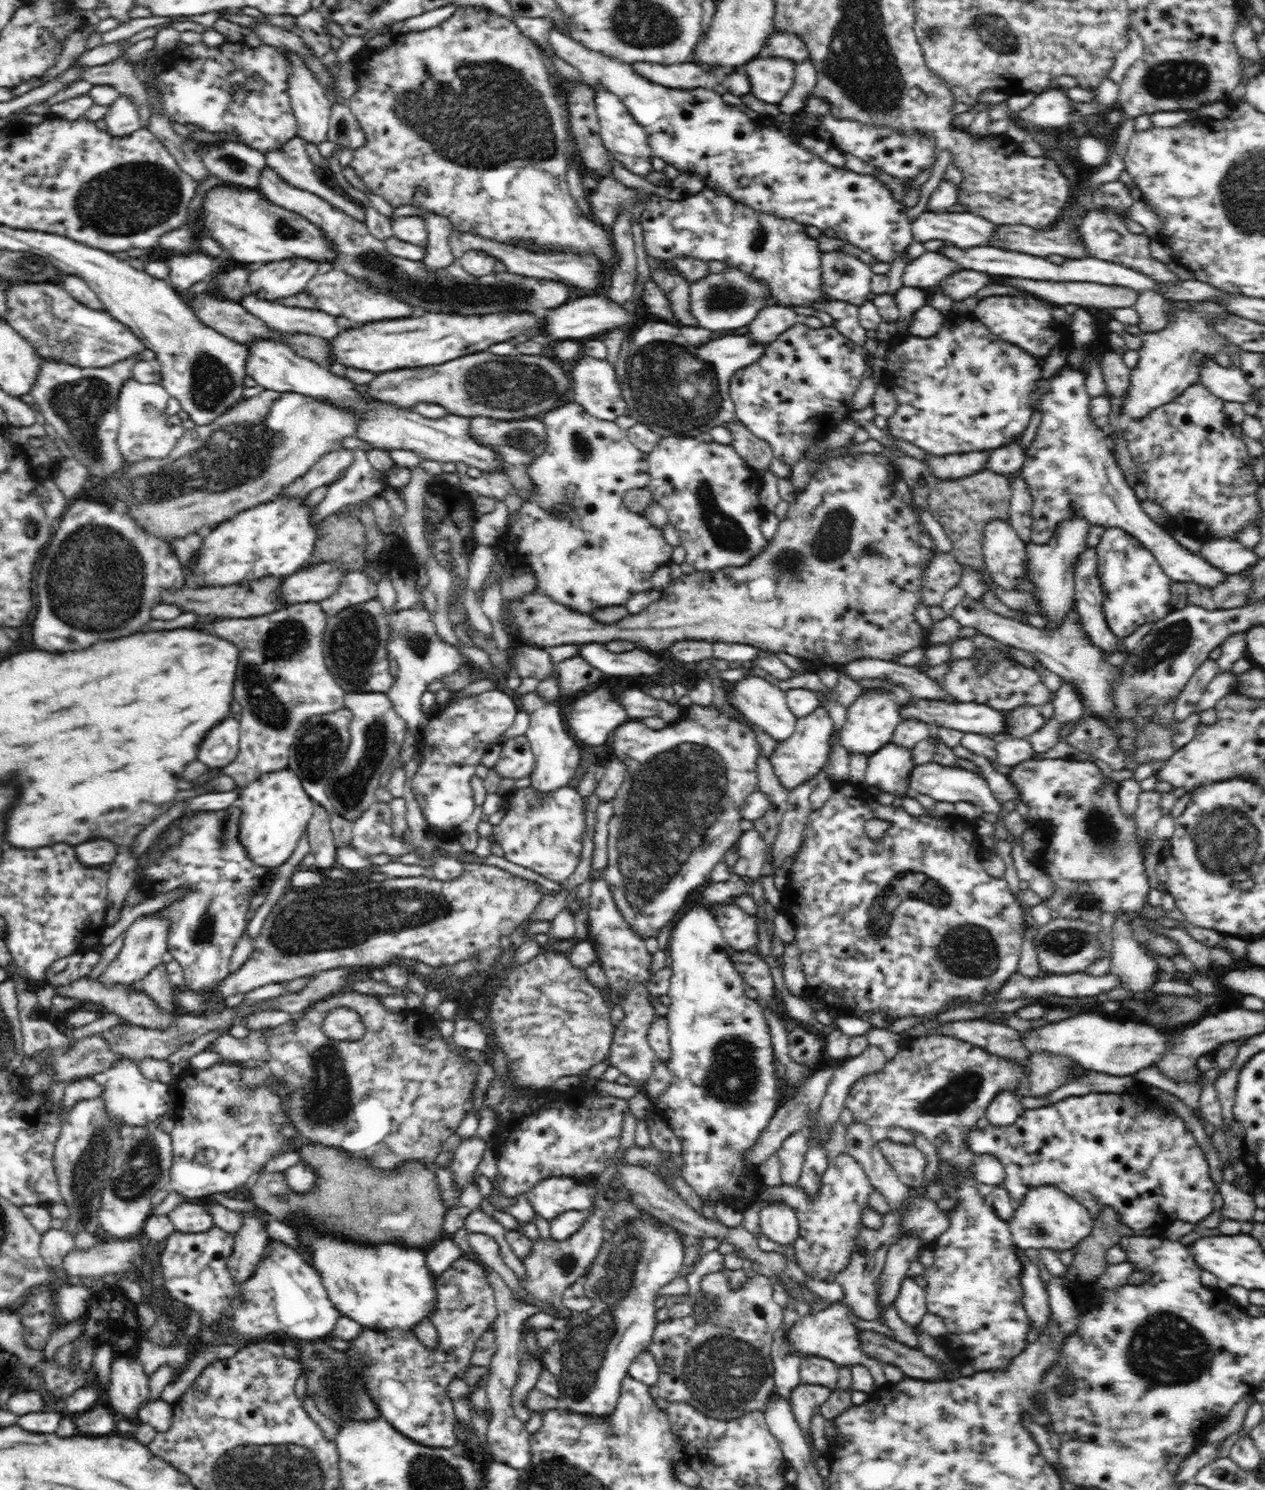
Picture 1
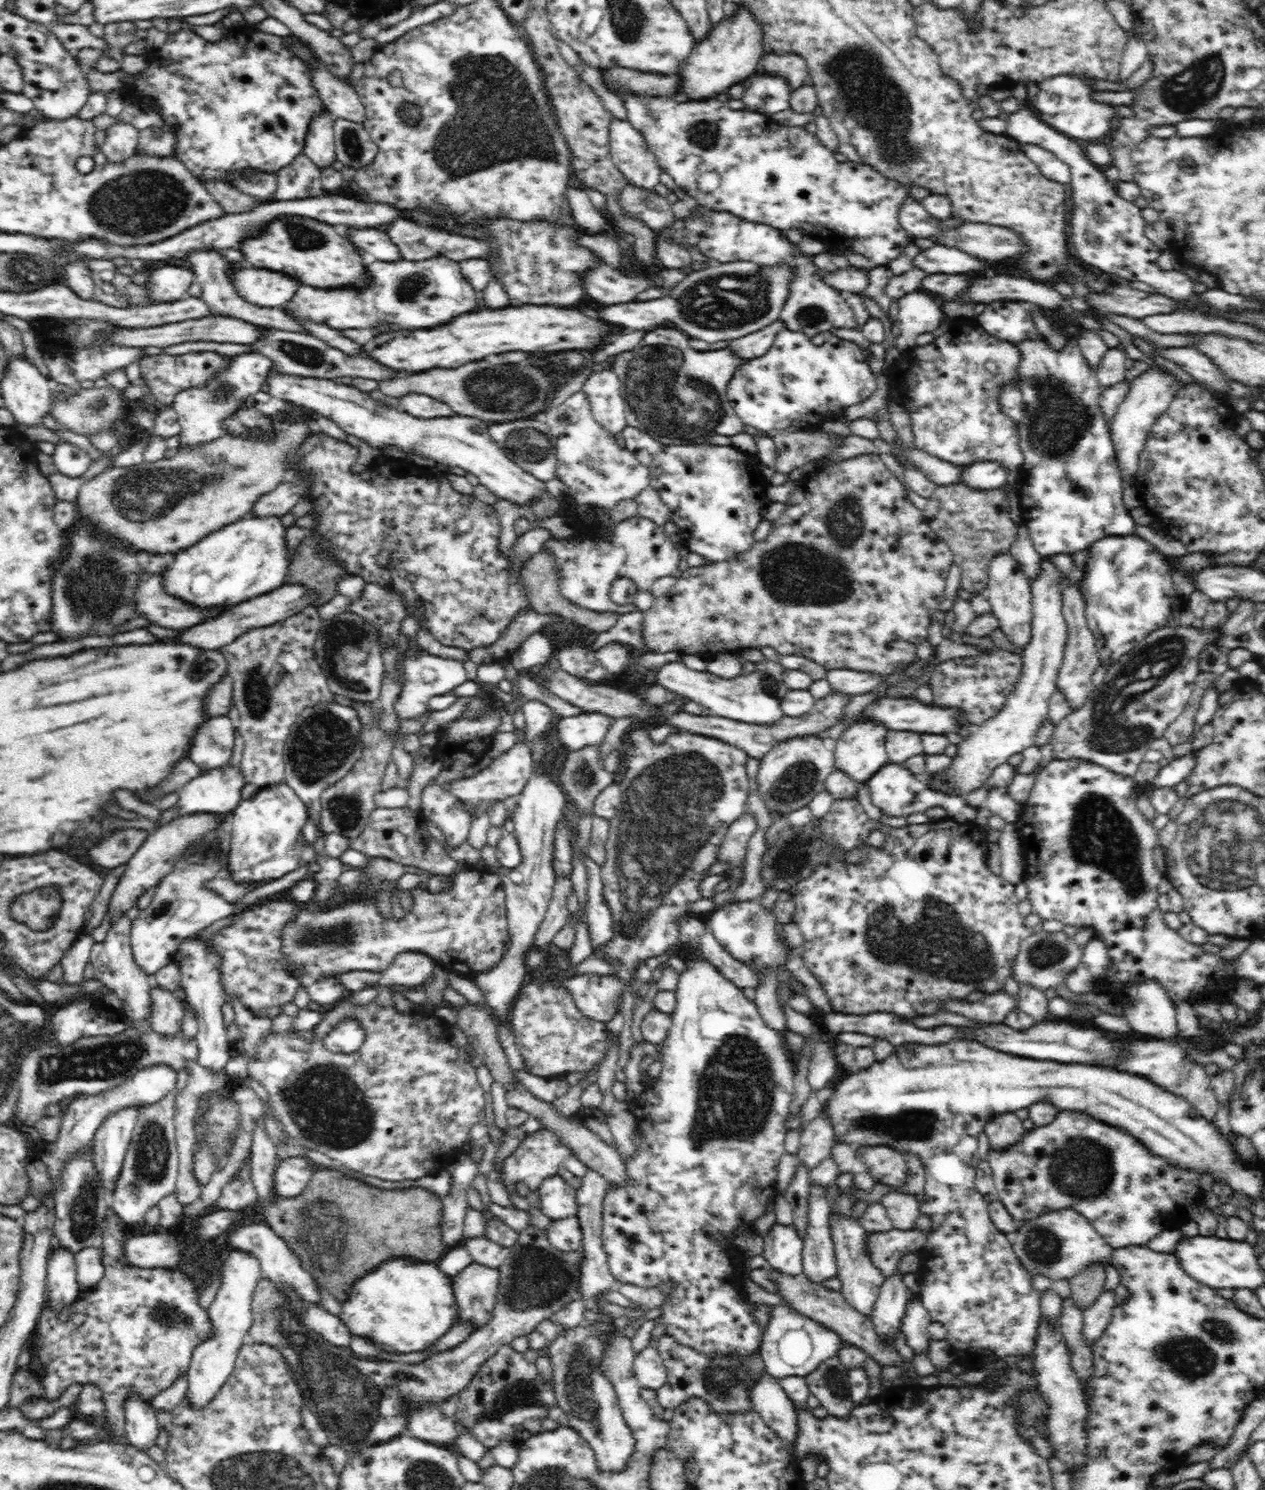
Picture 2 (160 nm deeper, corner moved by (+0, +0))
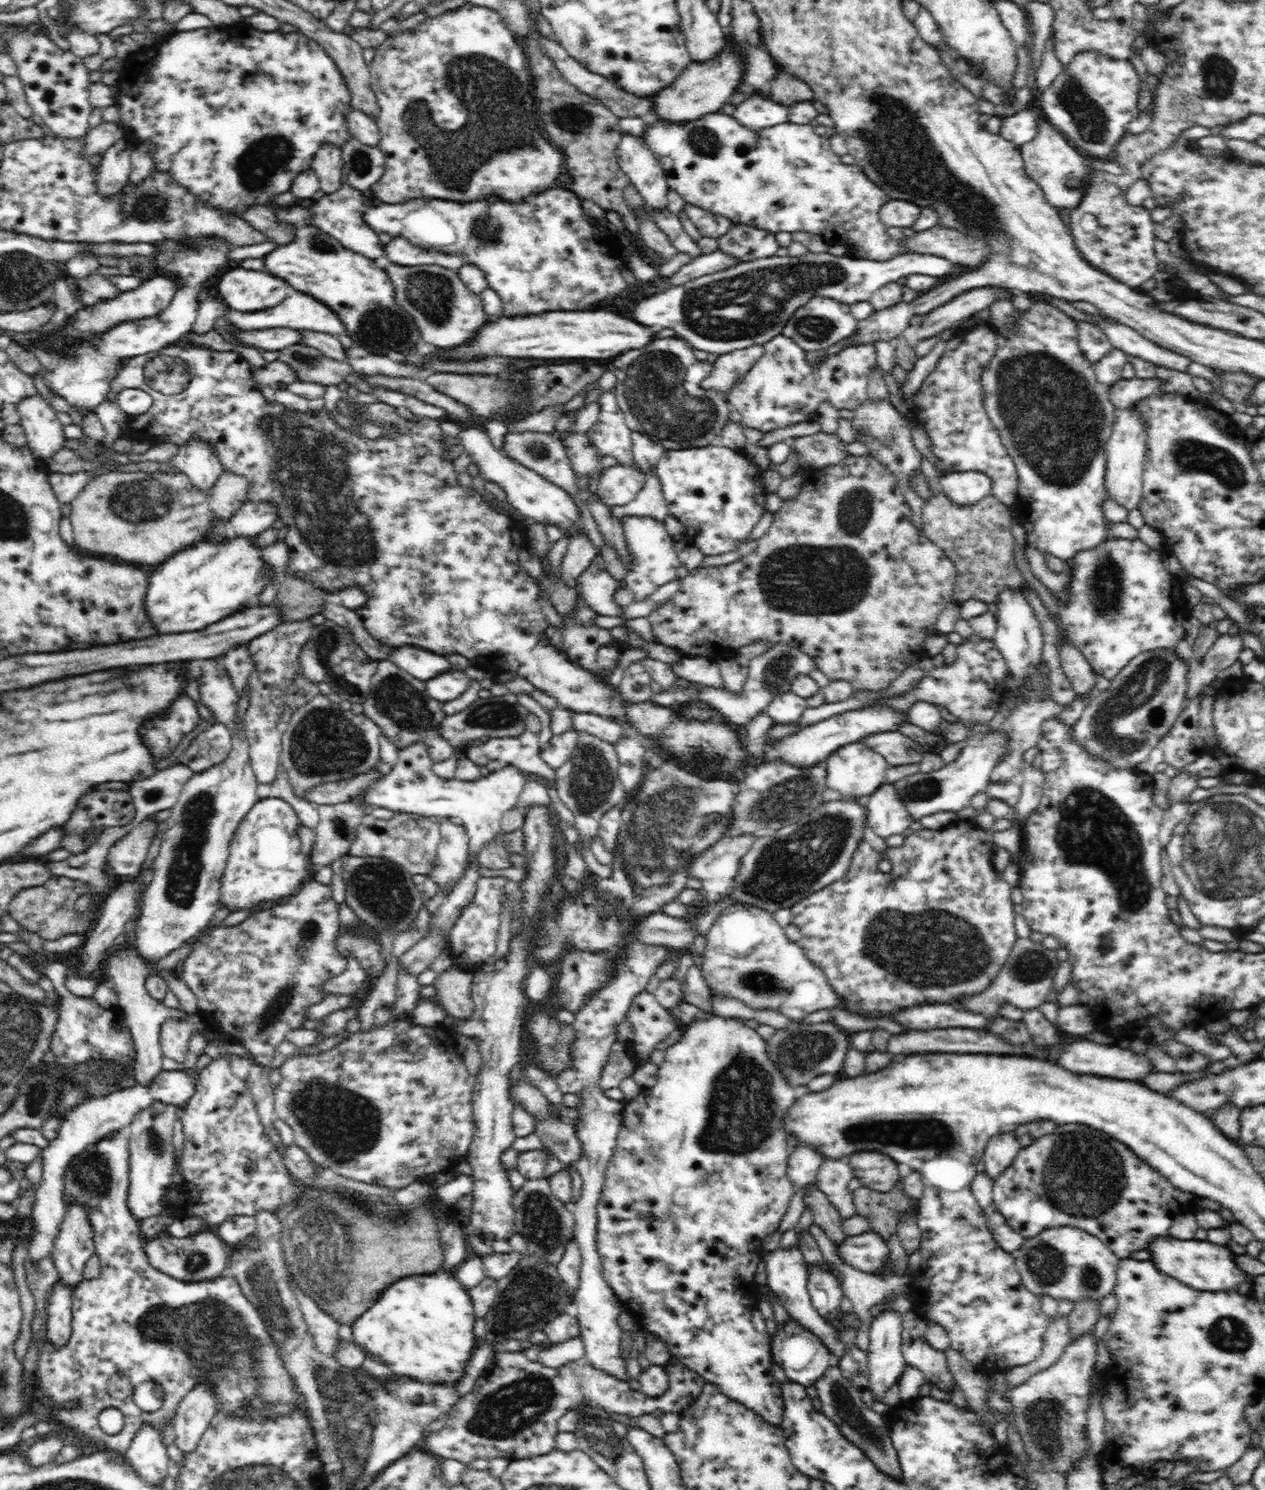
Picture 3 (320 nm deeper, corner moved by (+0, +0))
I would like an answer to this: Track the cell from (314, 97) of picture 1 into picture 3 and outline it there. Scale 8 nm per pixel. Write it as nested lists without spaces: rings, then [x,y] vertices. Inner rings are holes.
[[[322,144],[312,157],[311,168],[319,179],[319,186],[324,195],[340,191],[342,184],[342,151],[333,144]]]

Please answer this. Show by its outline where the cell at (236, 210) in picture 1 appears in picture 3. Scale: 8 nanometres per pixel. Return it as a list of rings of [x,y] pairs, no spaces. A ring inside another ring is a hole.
[[[302,224],[295,229],[295,240],[291,241],[291,244],[279,245],[277,250],[263,259],[266,272],[283,278],[296,291],[313,296],[336,313],[345,326],[344,333],[352,338],[353,346],[363,346],[366,352],[369,350],[372,354],[386,356],[388,352],[406,352],[406,348],[418,344],[420,329],[416,326],[414,318],[394,299],[394,284],[390,282],[390,277],[380,262],[346,249],[336,239],[315,226]]]

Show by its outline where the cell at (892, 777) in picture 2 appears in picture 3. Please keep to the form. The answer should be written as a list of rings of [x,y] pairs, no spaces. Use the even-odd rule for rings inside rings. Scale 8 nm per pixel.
[[[886,782],[874,795],[866,798],[865,803],[867,822],[880,838],[902,834],[912,824],[906,805],[898,799],[896,784]]]

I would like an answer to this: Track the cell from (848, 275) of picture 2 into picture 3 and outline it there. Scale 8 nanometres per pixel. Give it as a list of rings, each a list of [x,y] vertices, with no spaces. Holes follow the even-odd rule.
[[[810,251],[799,258],[772,256],[742,261],[686,284],[670,286],[670,290],[640,302],[632,316],[654,332],[672,328],[694,350],[703,350],[717,358],[734,350],[766,344],[774,336],[783,334],[782,329],[792,314],[812,296],[825,296],[846,305],[867,302],[882,286],[900,278],[911,274],[944,277],[952,274],[956,267],[942,257],[918,253],[902,254],[886,262]]]

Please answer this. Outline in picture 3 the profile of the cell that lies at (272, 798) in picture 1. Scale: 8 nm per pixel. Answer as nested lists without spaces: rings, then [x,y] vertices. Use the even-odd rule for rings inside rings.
[[[268,797],[251,806],[250,812],[246,812],[239,822],[230,843],[227,865],[221,878],[219,895],[222,906],[231,911],[246,910],[268,900],[276,902],[299,893],[304,878],[311,872],[309,855],[301,851],[302,843],[298,836],[300,826],[300,819],[294,809],[281,798]]]

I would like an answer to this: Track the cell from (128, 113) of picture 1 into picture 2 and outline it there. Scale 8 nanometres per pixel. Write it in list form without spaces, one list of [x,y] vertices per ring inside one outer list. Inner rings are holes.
[[[114,122],[105,132],[105,140],[100,147],[102,154],[110,162],[122,162],[137,150],[139,131],[128,123]]]

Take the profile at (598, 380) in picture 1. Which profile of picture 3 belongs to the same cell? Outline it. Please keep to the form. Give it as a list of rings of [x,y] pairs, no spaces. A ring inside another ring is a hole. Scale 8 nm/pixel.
[[[614,388],[603,392],[598,399],[601,405],[599,417],[588,431],[591,444],[598,448],[602,457],[610,456],[630,468],[639,468],[632,451],[631,434],[625,415],[618,406]]]

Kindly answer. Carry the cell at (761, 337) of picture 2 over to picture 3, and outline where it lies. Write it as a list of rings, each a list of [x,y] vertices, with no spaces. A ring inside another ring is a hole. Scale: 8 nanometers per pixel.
[[[758,344],[718,356],[712,364],[711,373],[701,382],[701,387],[704,390],[722,392],[726,401],[730,388],[738,382],[738,378],[742,378],[746,371],[750,370],[763,352],[763,344]]]

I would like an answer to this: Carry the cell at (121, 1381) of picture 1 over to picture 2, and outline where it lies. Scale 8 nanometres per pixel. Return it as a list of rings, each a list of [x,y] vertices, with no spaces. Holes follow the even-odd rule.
[[[134,1394],[124,1404],[125,1437],[127,1444],[146,1452],[146,1448],[157,1444],[158,1422],[156,1421],[155,1409],[150,1402],[141,1399],[141,1396]]]

